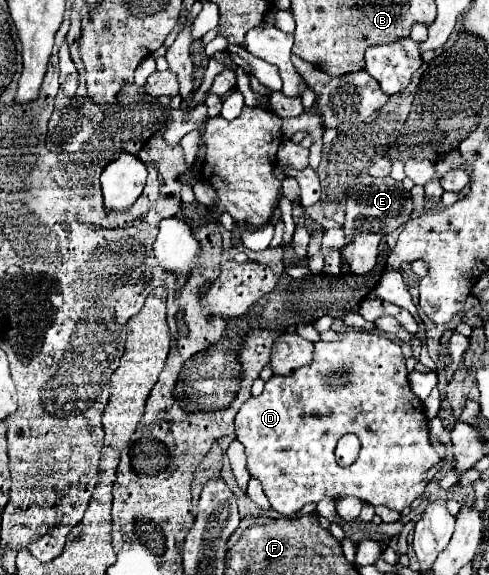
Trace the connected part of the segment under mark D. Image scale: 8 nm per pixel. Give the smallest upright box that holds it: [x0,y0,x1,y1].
[235,329,441,517]

